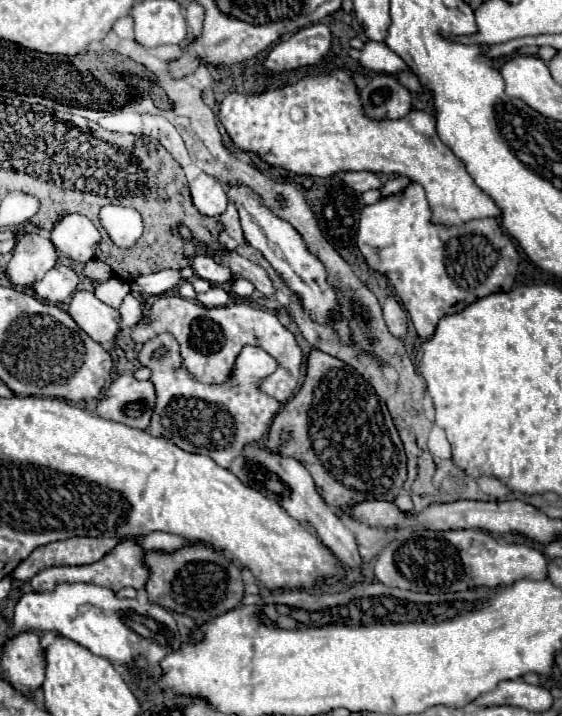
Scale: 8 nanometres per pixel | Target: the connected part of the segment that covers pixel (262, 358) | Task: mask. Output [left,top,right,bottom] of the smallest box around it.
[139,334,281,468]

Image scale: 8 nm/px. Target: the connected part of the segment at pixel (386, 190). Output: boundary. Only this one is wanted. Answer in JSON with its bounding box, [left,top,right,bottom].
[381,176,409,196]

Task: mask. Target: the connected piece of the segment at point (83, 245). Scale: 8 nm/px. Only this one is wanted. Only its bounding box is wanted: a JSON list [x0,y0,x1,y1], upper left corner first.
[51,214,101,264]

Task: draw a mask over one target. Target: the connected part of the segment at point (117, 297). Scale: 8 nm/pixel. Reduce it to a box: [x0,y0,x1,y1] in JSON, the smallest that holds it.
[95,276,129,308]

